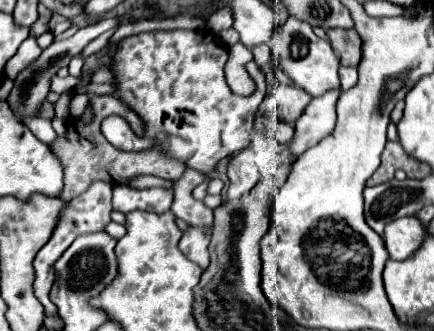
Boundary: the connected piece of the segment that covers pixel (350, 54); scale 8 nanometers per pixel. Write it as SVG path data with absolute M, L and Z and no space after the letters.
M334 28L334 30L328 30L328 38L330 38L334 52L340 56L342 66L358 66L360 64L362 40L356 30Z

